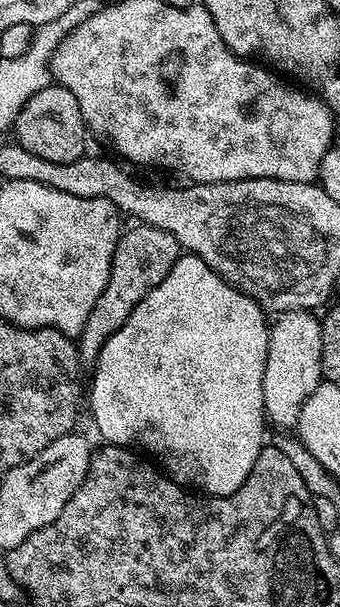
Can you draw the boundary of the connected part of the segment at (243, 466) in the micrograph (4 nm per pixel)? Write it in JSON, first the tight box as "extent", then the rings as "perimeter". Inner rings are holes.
{"extent":[86,255,268,497],"perimeter":[[[191,255],[180,256],[174,263],[170,275],[166,275],[166,279],[162,279],[162,283],[158,283],[158,287],[154,287],[154,291],[150,291],[146,299],[138,303],[138,307],[134,307],[130,319],[126,319],[126,323],[122,323],[122,327],[118,327],[118,331],[114,331],[114,335],[106,339],[106,343],[100,348],[100,353],[95,359],[96,370],[92,373],[92,394],[89,397],[87,394],[86,401],[87,404],[88,401],[92,404],[92,421],[96,424],[97,431],[104,436],[103,440],[109,445],[139,447],[145,454],[152,453],[156,449],[155,460],[162,466],[163,472],[170,475],[173,481],[185,487],[191,487],[201,494],[210,497],[229,497],[231,493],[238,491],[238,487],[246,483],[246,475],[250,475],[250,467],[254,467],[254,459],[258,459],[266,444],[266,438],[264,438],[266,418],[262,391],[266,375],[268,335],[264,331],[259,333],[261,314],[257,309],[258,306],[252,298],[220,278],[205,261]]]}

